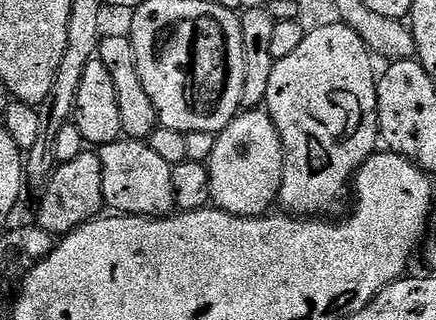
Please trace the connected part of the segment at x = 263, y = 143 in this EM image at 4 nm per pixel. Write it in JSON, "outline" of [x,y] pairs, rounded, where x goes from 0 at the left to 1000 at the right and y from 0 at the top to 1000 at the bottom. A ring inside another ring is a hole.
{"outline":[[[599,338],[569,341],[548,350],[537,375],[509,400],[495,425],[495,459],[486,472],[477,525],[486,559],[486,609],[482,613],[489,650],[509,653],[537,678],[606,678],[638,628],[638,600],[647,581],[647,550],[656,519],[656,488],[647,469],[647,438],[624,384],[619,356]]]}

